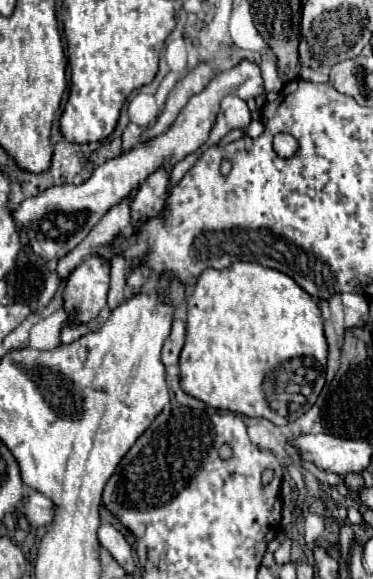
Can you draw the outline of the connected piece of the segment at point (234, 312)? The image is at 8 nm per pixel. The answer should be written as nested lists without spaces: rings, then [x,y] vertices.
[[[236,261],[226,269],[206,269],[196,283],[196,289],[192,291],[188,299],[188,319],[186,319],[186,343],[180,353],[180,371],[182,371],[182,389],[204,401],[210,407],[216,409],[228,409],[234,413],[242,413],[248,417],[264,417],[272,421],[274,425],[286,425],[290,423],[290,411],[292,411],[292,401],[298,395],[298,415],[304,415],[318,399],[322,387],[324,387],[324,375],[326,375],[326,357],[328,357],[328,343],[324,337],[322,313],[320,313],[320,301],[312,299],[294,279],[288,275],[262,267],[258,263],[248,263],[248,261]]]

